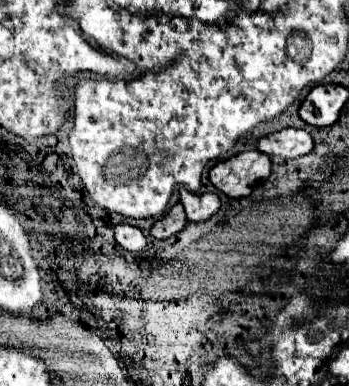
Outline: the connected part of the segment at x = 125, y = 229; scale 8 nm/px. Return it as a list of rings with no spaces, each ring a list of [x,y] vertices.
[[[126,222],[116,224],[116,242],[124,250],[130,250],[130,252],[140,252],[148,244],[144,232],[138,226],[132,226],[132,224],[126,224]]]

